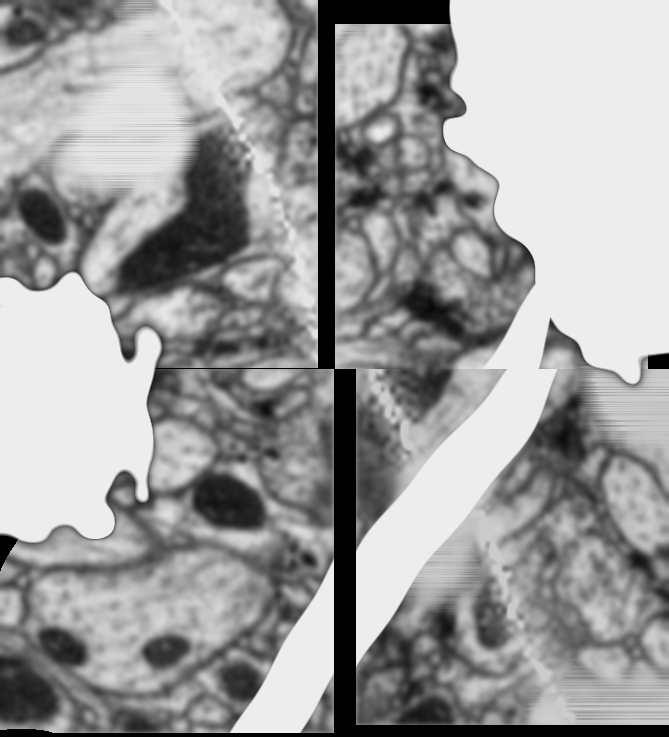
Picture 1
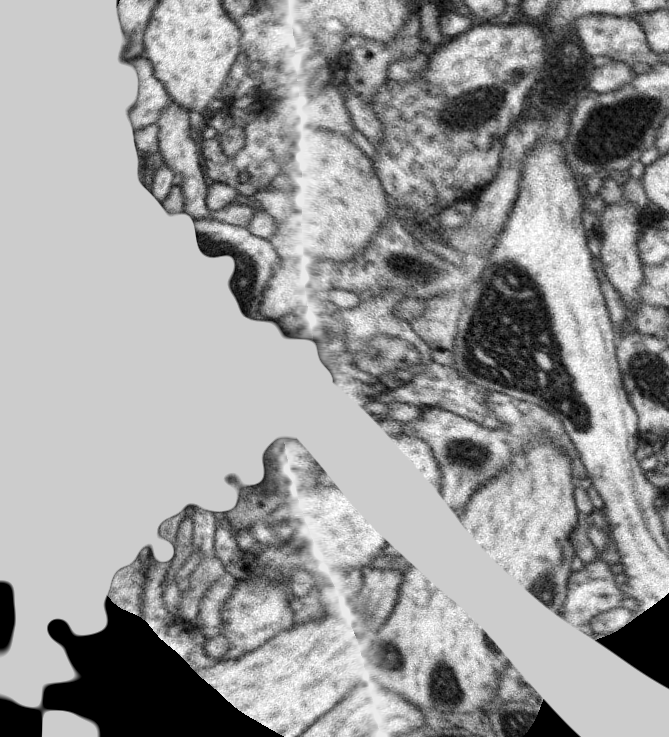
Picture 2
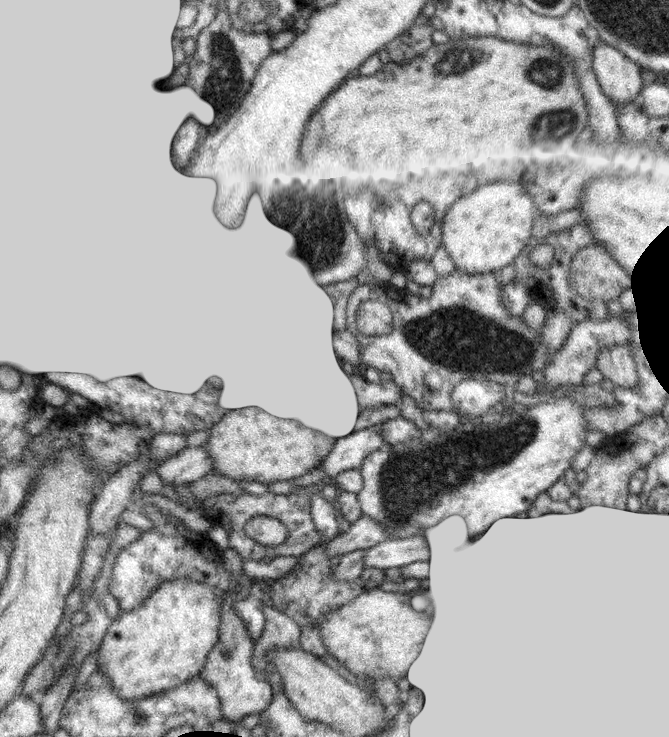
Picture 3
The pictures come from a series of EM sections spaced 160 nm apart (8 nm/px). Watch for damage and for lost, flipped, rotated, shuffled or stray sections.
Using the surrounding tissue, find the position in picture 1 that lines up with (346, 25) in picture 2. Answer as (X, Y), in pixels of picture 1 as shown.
(462, 174)

